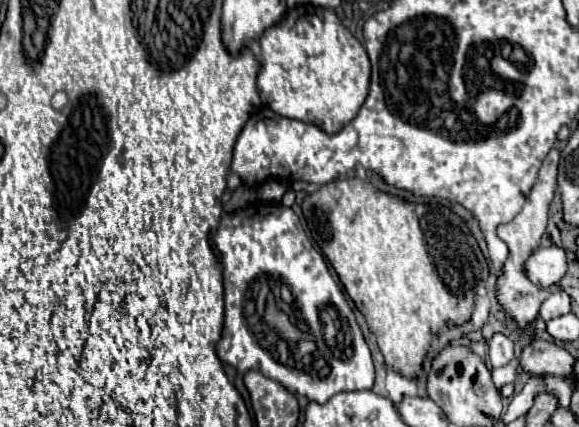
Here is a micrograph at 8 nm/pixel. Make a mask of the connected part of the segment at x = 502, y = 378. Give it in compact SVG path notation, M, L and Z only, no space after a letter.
M507 364L507 366L501 366L501 368L495 368L493 370L493 382L497 388L501 388L503 384L509 384L515 380L515 366Z

